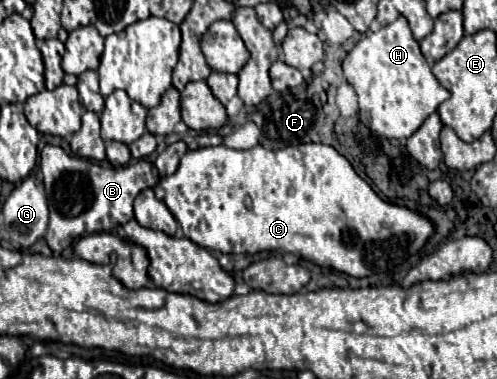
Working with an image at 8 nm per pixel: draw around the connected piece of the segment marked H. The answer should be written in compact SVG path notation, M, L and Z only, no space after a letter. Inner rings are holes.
M397 18L377 32L365 34L353 50L347 52L343 74L359 96L359 120L385 138L409 138L409 134L449 98L449 92L437 82L425 62L405 18Z

